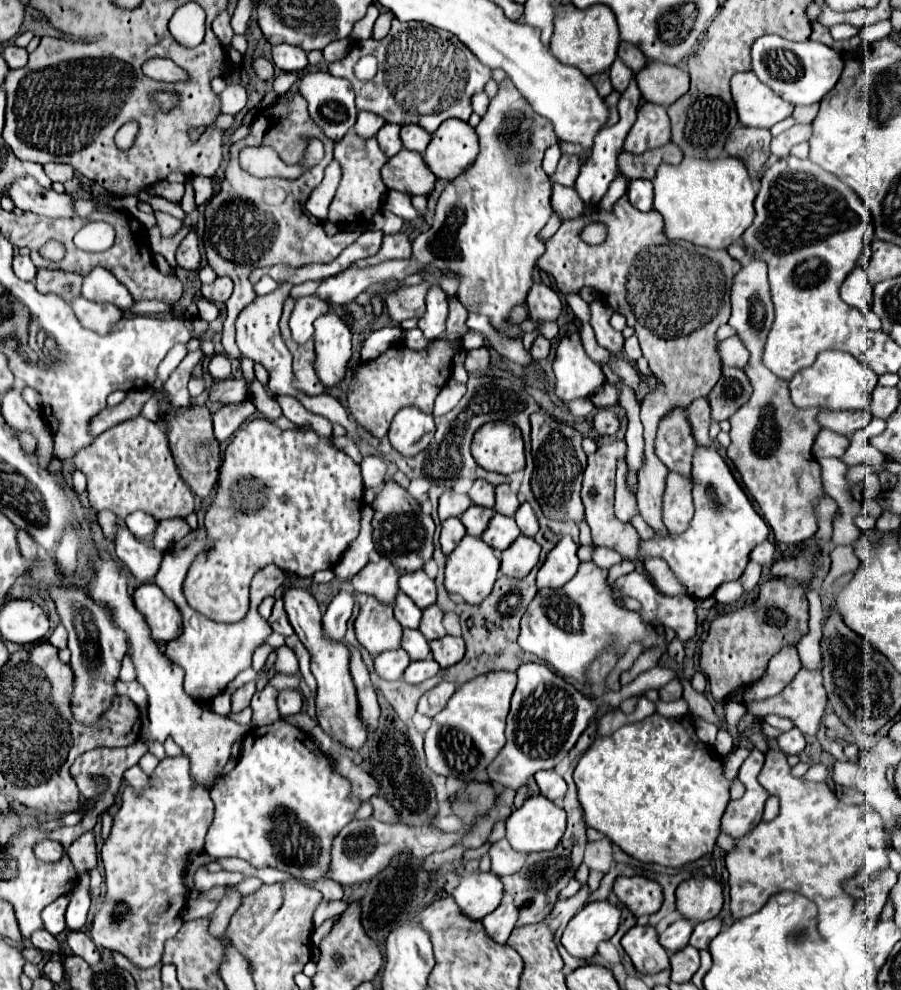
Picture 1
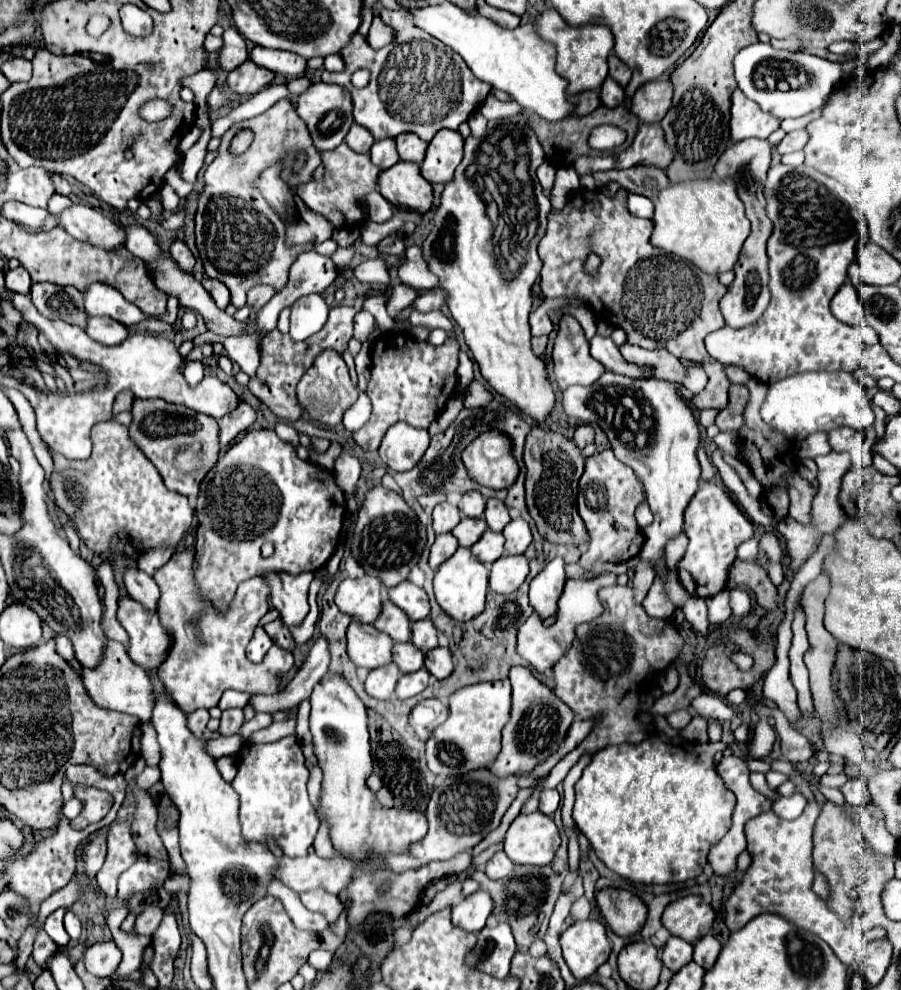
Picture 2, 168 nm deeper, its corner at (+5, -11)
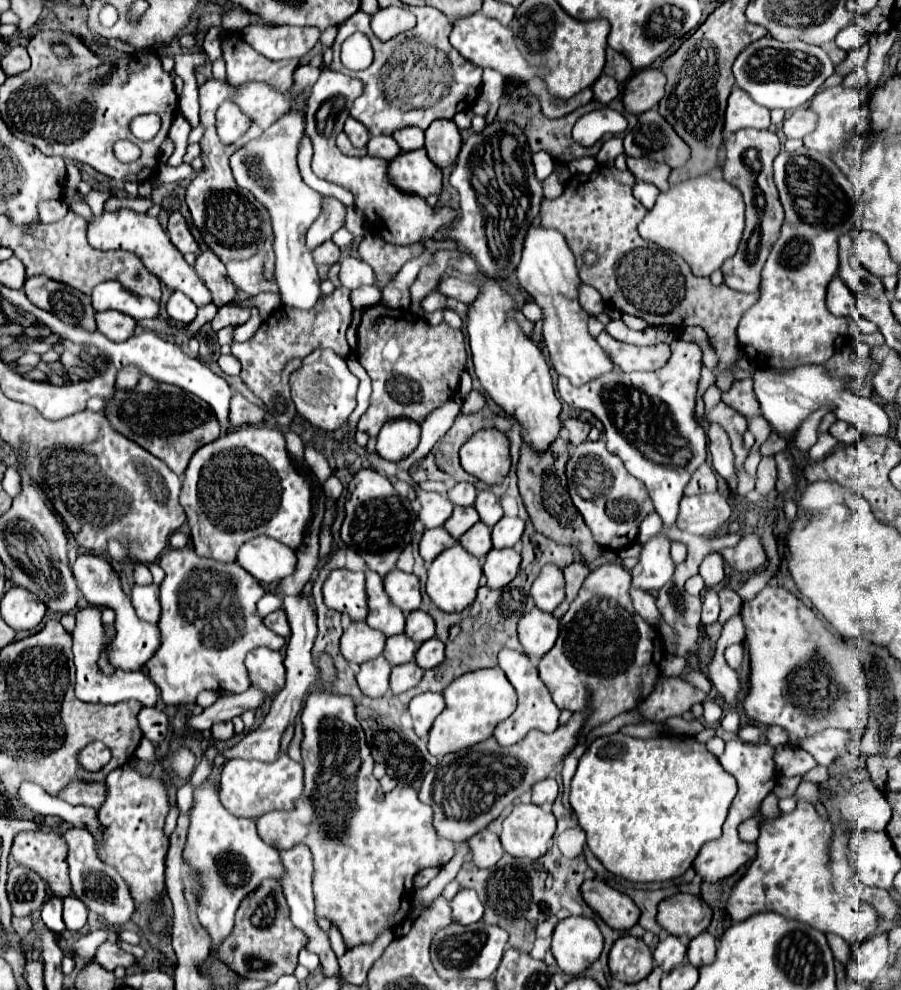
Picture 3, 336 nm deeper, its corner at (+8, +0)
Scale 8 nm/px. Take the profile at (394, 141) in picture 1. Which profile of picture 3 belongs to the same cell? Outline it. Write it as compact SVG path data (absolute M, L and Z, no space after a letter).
M374 135L374 137L370 137L366 149L368 149L370 157L380 157L380 159L386 159L386 161L394 159L400 153L400 147L392 139L392 135L380 135L380 137Z

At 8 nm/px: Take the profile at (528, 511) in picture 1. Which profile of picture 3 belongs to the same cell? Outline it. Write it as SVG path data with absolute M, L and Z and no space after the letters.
M502 517L492 527L492 543L494 549L514 547L524 533L524 521L520 517Z

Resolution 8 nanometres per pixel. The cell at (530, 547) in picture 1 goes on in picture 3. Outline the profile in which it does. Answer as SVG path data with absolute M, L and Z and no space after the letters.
M492 549L486 555L484 563L484 575L488 579L488 587L500 589L508 585L520 567L520 553L518 549Z

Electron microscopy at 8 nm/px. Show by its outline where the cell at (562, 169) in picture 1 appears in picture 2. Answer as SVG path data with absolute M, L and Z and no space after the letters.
M547 162L541 164L537 168L537 178L539 178L543 190L551 190L553 188L553 182L555 182L555 168L551 164L547 164Z

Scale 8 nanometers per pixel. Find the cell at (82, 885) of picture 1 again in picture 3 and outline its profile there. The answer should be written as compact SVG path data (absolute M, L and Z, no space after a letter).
M78 897L63 898L63 921L68 931L80 931L86 925L88 909Z

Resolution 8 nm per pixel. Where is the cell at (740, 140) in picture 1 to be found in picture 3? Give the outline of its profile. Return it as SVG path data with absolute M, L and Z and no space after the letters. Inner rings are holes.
M740 129L736 131L734 139L724 143L724 159L722 159L722 177L724 181L732 183L740 189L744 203L746 203L746 227L742 243L732 259L728 259L722 265L722 271L726 271L726 285L740 291L740 293L754 293L760 287L760 271L766 263L766 257L774 245L774 241L780 235L780 225L784 221L784 211L778 201L778 191L772 181L772 161L780 153L780 141L778 135L772 131L760 131L760 129ZM754 147L758 151L760 169L752 171L744 165L744 153Z

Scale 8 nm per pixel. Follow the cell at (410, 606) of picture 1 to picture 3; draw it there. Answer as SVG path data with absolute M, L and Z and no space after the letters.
M370 569L366 571L366 593L368 593L368 607L370 607L366 623L372 629L382 631L386 637L404 633L406 617L402 609L390 601L390 597L382 587L382 577Z

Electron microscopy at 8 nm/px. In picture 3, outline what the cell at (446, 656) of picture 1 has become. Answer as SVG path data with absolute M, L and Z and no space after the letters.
M436 637L424 641L422 647L416 651L416 663L422 669L438 667L442 661L444 661L444 643L438 641Z

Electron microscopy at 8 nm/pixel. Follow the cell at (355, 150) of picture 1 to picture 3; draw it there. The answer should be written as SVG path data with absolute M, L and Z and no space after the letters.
M340 133L340 135L338 135L336 145L338 145L338 149L340 149L342 153L346 153L346 155L350 155L350 157L356 157L356 153L360 153L360 149L356 149L344 133Z

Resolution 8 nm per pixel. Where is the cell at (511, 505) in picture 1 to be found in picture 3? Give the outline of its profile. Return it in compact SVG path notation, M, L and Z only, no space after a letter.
M480 491L478 497L476 497L474 507L476 507L478 515L480 515L480 521L486 523L488 527L494 527L504 515L502 505L500 505L498 497L492 491Z

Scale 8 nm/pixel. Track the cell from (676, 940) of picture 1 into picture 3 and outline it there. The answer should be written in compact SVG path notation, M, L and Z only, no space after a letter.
M668 935L666 939L662 939L658 943L658 947L654 949L654 961L658 963L658 967L662 971L672 971L674 967L678 967L682 961L686 959L686 943L682 943L680 937Z

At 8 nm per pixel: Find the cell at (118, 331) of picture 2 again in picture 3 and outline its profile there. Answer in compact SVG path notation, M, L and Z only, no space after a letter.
M120 311L96 313L96 325L100 333L104 333L110 341L116 341L116 343L132 337L136 329L136 321Z

